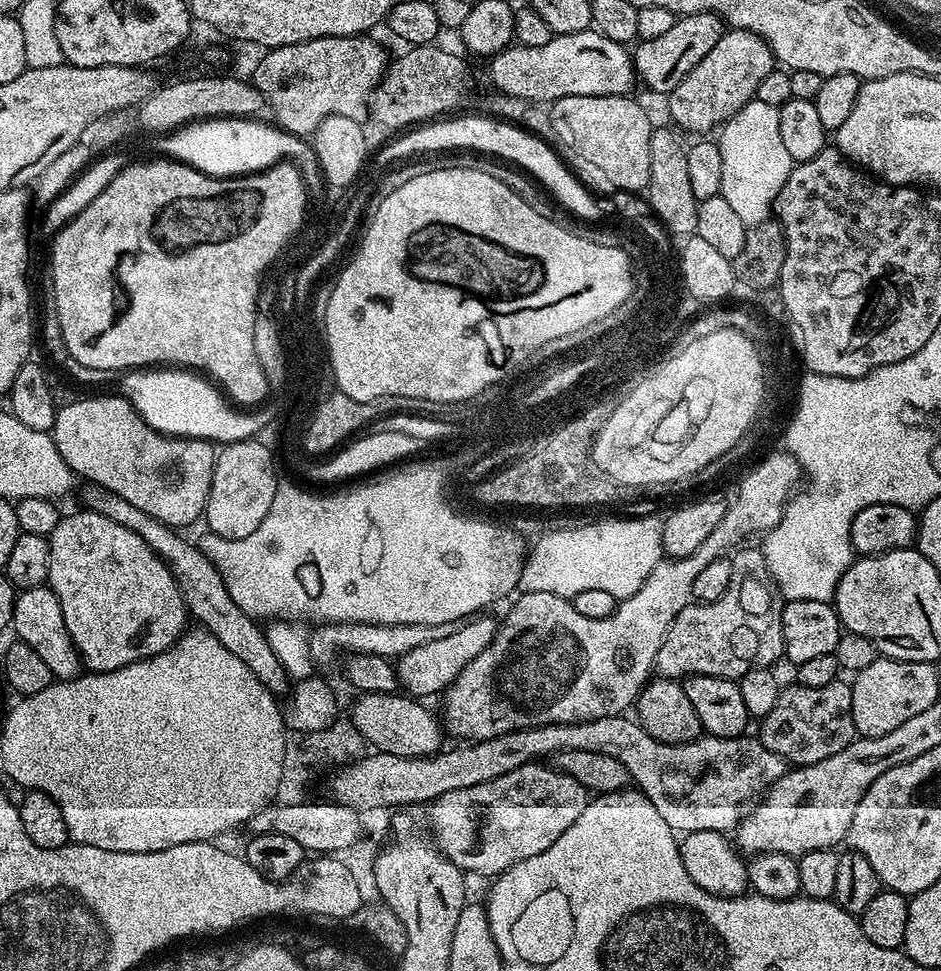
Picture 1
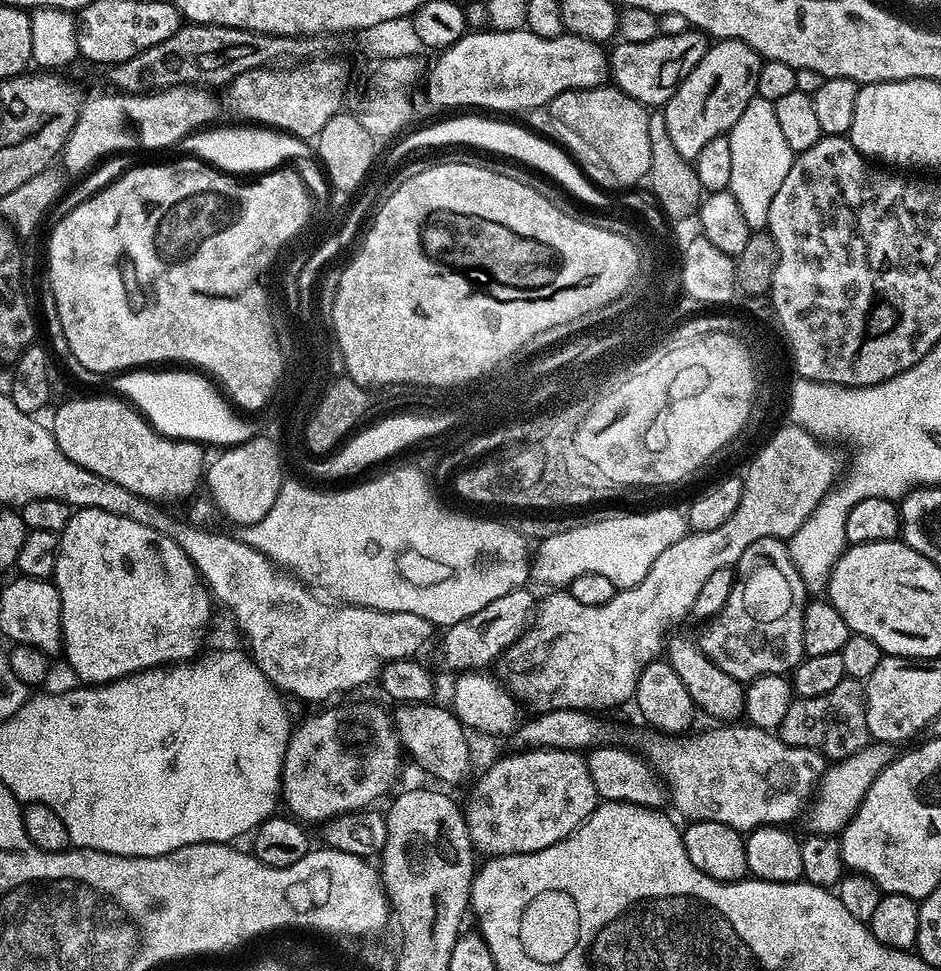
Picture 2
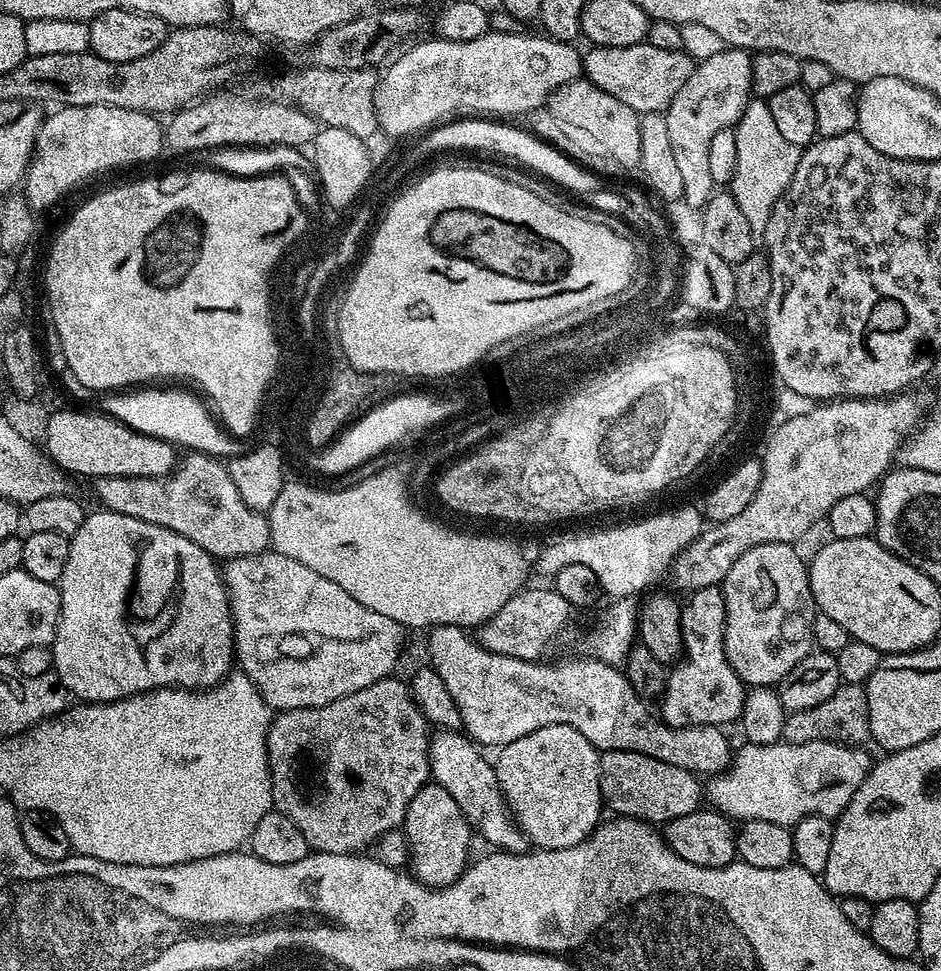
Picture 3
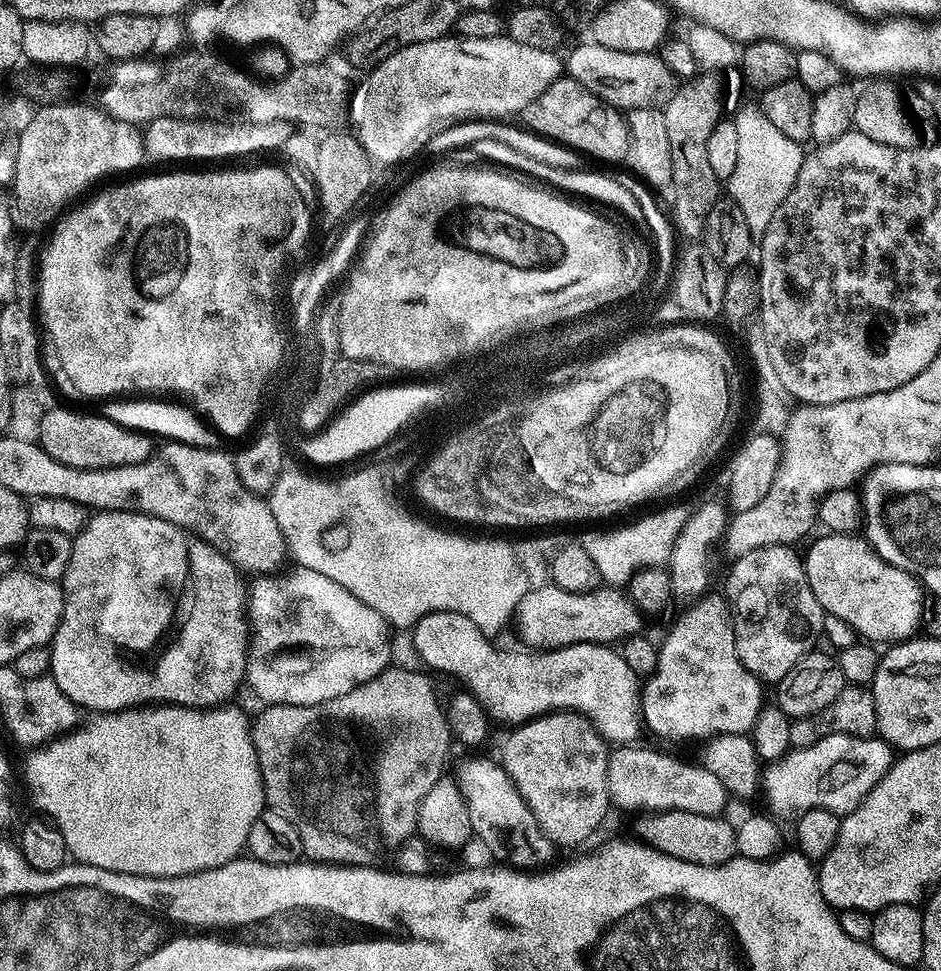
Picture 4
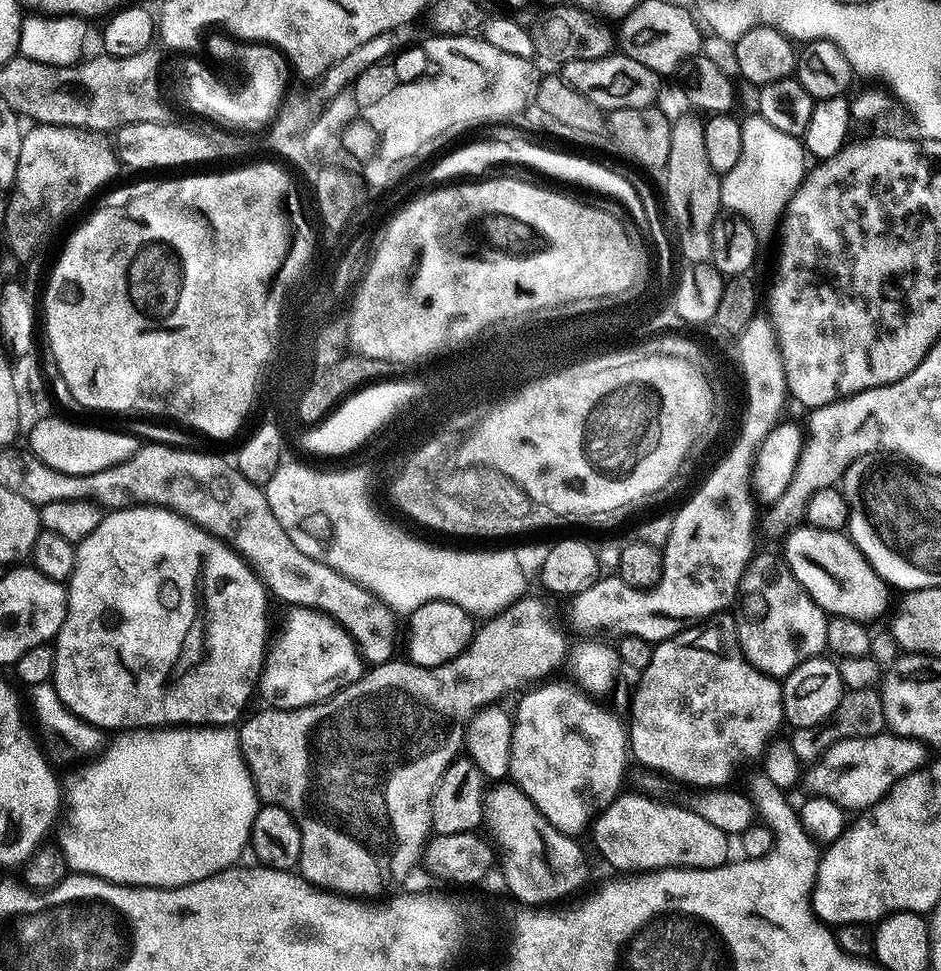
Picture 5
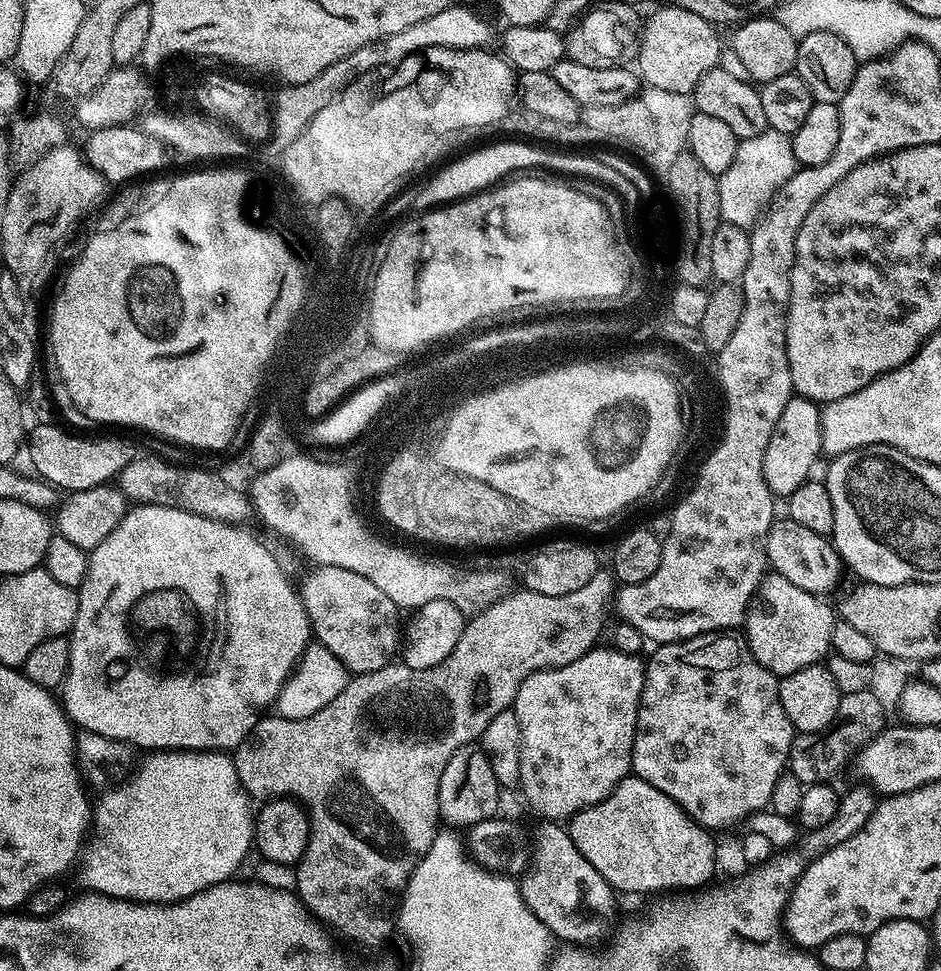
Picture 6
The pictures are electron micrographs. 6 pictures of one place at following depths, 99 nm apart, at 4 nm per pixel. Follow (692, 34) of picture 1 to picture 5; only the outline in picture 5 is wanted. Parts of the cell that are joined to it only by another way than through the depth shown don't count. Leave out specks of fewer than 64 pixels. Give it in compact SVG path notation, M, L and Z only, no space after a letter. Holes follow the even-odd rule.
M613 54L601 60L566 60L562 64L564 81L578 94L590 98L601 110L614 108L651 108L657 103L661 76L654 70L642 66L632 56Z

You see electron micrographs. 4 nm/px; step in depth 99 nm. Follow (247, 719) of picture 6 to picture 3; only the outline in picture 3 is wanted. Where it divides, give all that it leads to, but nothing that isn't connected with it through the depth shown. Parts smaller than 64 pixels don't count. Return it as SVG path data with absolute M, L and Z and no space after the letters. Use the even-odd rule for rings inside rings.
M99 510L100 512L89 511L85 515L82 526L78 526L78 530L69 539L70 554L66 558L66 566L62 569L62 578L58 582L60 589L60 621L56 627L56 636L52 639L50 645L52 649L52 667L56 676L62 682L62 686L77 701L87 702L89 704L112 704L115 700L121 700L127 696L133 696L139 692L149 692L155 688L190 688L193 690L203 690L212 688L220 683L229 672L234 668L234 641L232 639L232 611L230 610L230 602L228 601L228 588L224 585L224 578L221 569L218 567L217 561L206 550L202 550L202 546L198 546L194 542L190 542L190 538L182 538L182 534L174 534L174 530L166 530L162 526L154 526L150 522L142 522L133 516L126 514L118 514L107 510Z

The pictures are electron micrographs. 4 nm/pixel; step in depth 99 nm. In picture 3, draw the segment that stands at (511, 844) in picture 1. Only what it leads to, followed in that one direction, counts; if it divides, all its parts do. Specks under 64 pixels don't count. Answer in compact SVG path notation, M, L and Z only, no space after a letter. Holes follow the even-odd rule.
M544 726L501 747L498 754L500 757L495 757L494 760L498 786L508 804L508 811L512 813L512 819L528 837L529 845L540 850L562 850L570 846L578 846L578 842L592 835L592 831L602 820L602 815L600 816L601 753L574 726Z

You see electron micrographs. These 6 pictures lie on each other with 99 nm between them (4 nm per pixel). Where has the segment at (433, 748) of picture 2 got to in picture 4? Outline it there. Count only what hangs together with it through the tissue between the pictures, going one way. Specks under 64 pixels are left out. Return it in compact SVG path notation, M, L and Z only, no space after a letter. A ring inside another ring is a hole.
M468 760L456 773L466 810L470 810L473 837L480 839L500 859L497 861L512 870L547 869L558 852L557 845L544 833L542 826L538 826L530 806L504 767L492 760Z

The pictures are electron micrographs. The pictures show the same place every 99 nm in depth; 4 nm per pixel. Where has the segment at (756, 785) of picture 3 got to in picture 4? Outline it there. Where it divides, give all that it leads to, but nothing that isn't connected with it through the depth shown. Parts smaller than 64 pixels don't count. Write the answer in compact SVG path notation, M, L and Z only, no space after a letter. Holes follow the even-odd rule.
M835 732L809 748L792 748L787 756L769 763L762 772L762 792L777 817L792 818L811 808L821 808L843 818L863 802L878 782L882 782L893 761L893 750L891 744L876 736Z

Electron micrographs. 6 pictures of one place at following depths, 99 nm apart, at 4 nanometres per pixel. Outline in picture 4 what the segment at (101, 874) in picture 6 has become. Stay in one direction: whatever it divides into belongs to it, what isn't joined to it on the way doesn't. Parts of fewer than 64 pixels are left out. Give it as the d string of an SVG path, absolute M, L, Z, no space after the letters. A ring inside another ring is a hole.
M141 706L138 708L128 708L125 712L106 712L95 717L96 720L89 728L81 727L79 730L73 731L71 734L65 734L51 743L45 744L35 750L27 753L28 761L24 764L24 772L28 775L28 784L32 787L32 792L36 795L36 804L41 808L45 817L51 818L56 829L62 834L62 838L68 847L68 855L75 863L89 864L90 866L98 866L102 870L110 870L118 874L134 874L135 876L153 876L154 878L174 878L175 876L185 876L186 874L194 874L202 870L210 870L222 866L226 862L237 859L245 851L248 843L248 835L250 834L250 826L254 826L254 818L258 818L260 813L265 811L264 803L264 783L260 777L260 767L256 762L256 751L252 746L252 736L250 733L249 717L244 717L238 709L233 706L221 706L219 708L178 708L175 706Z

